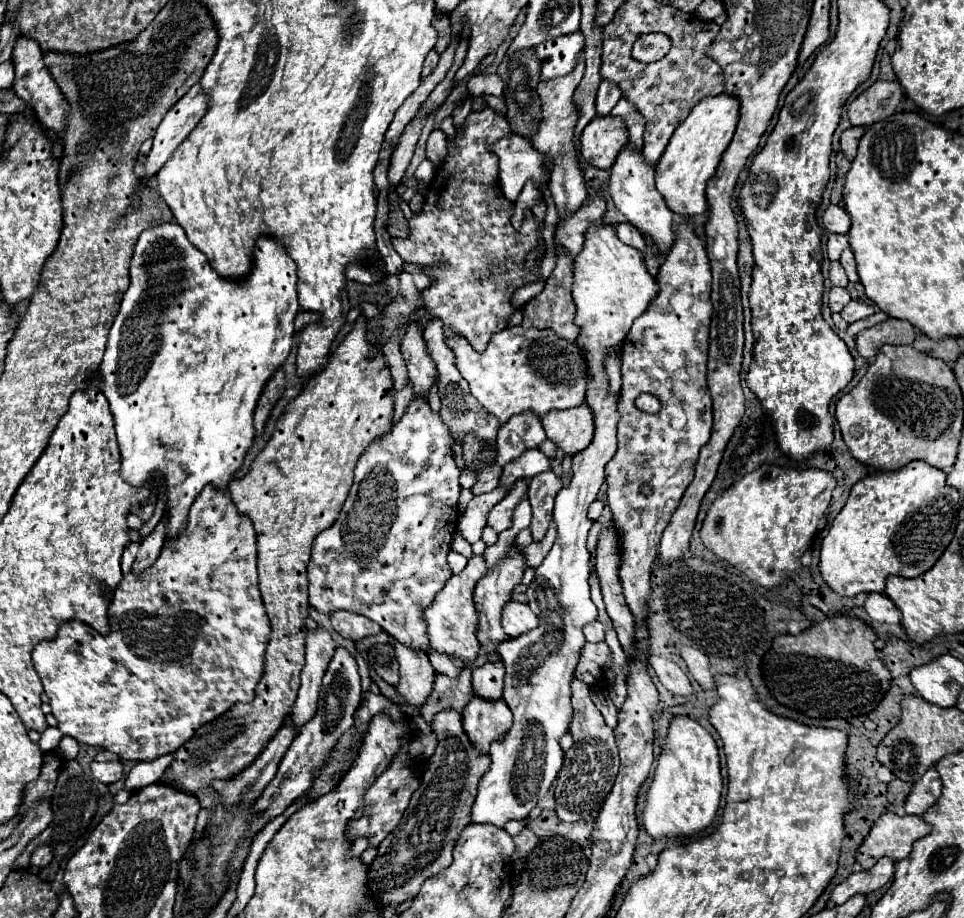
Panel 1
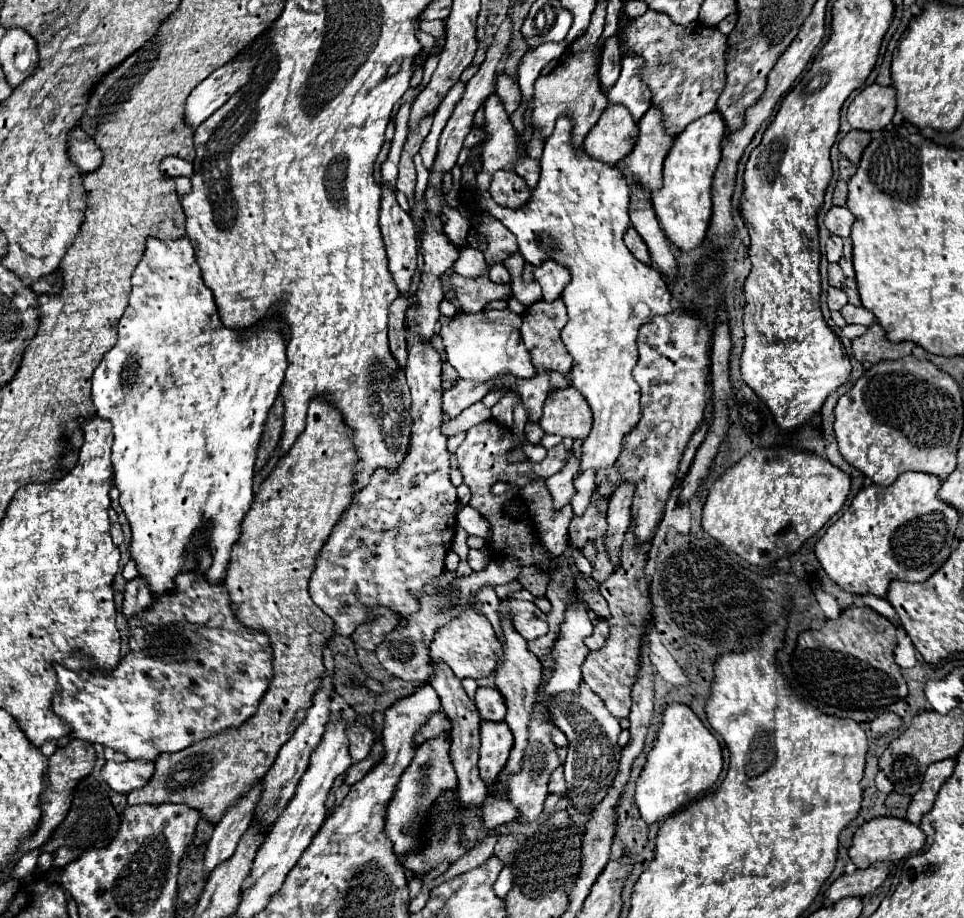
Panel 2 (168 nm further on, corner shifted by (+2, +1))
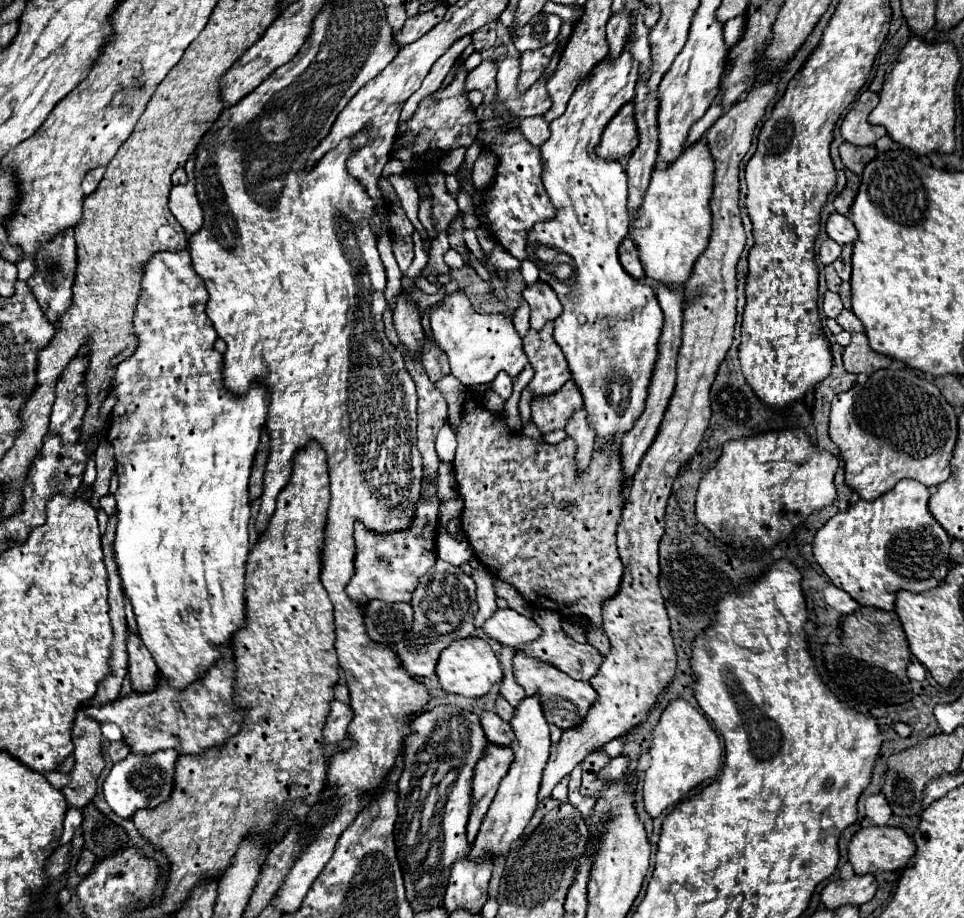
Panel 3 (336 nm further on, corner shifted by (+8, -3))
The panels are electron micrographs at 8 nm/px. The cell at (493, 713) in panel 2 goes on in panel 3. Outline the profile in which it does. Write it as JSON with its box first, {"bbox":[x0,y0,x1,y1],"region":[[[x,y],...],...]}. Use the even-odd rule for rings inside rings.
{"bbox":[480,711,514,745],"region":[[[482,711],[480,723],[482,723],[484,735],[490,743],[496,743],[496,745],[510,745],[512,743],[514,735],[512,735],[510,725],[500,715],[496,715],[494,711]]]}

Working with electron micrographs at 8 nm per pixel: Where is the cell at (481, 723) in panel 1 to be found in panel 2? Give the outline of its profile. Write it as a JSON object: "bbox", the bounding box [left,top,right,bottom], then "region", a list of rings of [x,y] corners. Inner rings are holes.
{"bbox":[480,723,514,783],"region":[[[484,723],[480,731],[482,747],[480,747],[480,777],[484,783],[494,783],[500,771],[504,769],[510,749],[514,745],[514,737],[506,723]]]}

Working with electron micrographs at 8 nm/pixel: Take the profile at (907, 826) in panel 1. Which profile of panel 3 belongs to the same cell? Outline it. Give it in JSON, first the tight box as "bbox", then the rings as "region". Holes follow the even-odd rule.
{"bbox":[848,827,916,875],"region":[[[866,827],[854,833],[848,859],[856,875],[904,869],[916,853],[914,841],[896,827]]]}

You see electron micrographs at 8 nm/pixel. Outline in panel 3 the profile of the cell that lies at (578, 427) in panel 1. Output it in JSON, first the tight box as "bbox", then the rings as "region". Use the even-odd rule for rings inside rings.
{"bbox":[532,379,582,433],"region":[[[570,379],[550,397],[540,397],[532,401],[532,421],[540,433],[552,433],[564,429],[568,419],[582,409],[582,395],[576,389],[576,383]]]}

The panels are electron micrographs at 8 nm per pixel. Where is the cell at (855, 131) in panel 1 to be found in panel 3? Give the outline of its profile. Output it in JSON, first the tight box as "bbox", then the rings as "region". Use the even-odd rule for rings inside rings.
{"bbox":[840,141,876,175],"region":[[[844,141],[844,143],[840,145],[840,157],[842,157],[844,167],[850,169],[850,171],[856,173],[856,175],[862,173],[864,165],[866,165],[870,159],[874,159],[874,155],[876,155],[876,147],[874,147],[874,145],[872,145],[872,147],[856,147],[856,145],[848,143],[848,141]]]}

